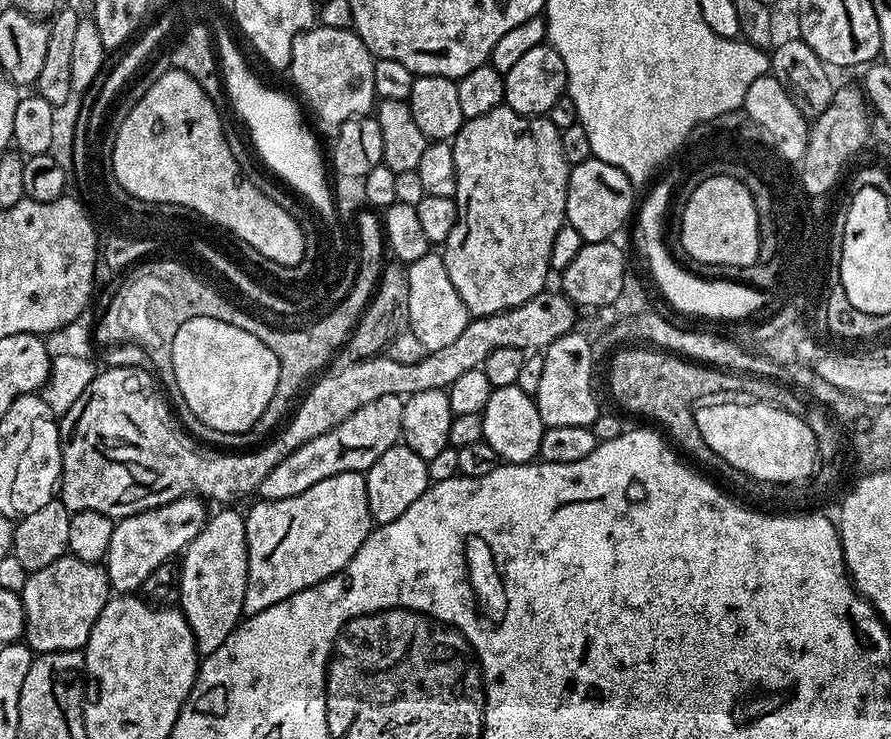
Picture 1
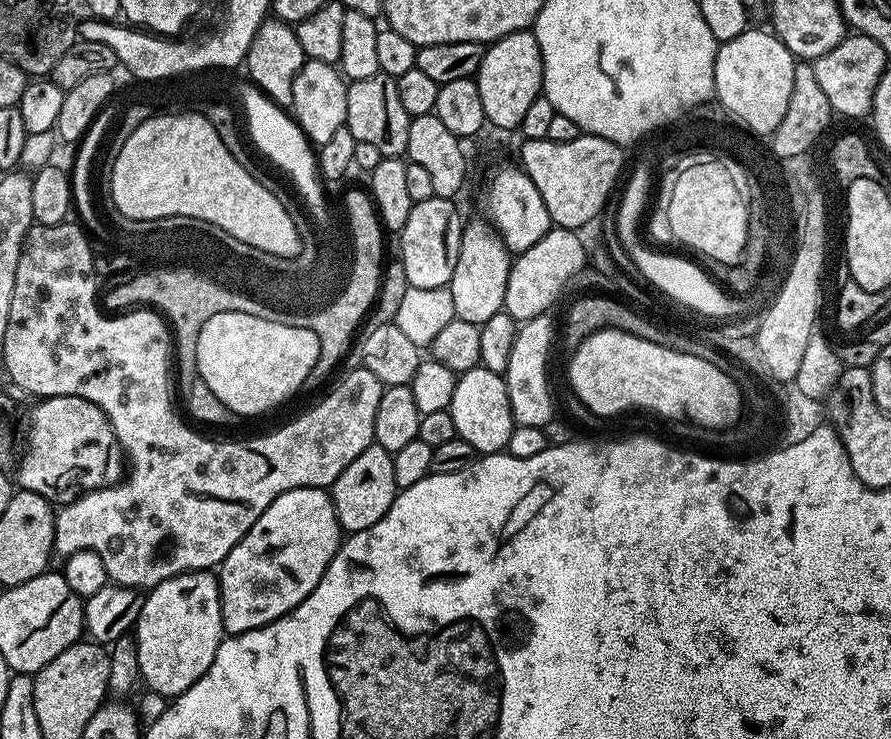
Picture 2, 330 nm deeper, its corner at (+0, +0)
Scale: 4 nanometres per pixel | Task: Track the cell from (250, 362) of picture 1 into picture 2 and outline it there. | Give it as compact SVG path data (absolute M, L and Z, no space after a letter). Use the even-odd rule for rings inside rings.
M216 316L208 328L204 328L204 336L200 336L200 368L204 372L204 380L212 384L212 392L216 392L218 402L226 406L237 417L260 416L279 404L284 404L296 391L304 387L307 375L318 361L319 342L313 330L303 329L293 324L268 320L252 320L252 316Z

